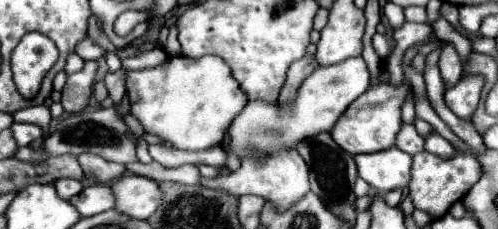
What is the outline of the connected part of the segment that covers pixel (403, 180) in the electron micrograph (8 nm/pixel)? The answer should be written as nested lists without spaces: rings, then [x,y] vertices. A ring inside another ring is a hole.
[[[387,148],[373,154],[357,154],[355,164],[359,178],[363,178],[377,194],[405,188],[411,178],[411,156],[399,148]]]

